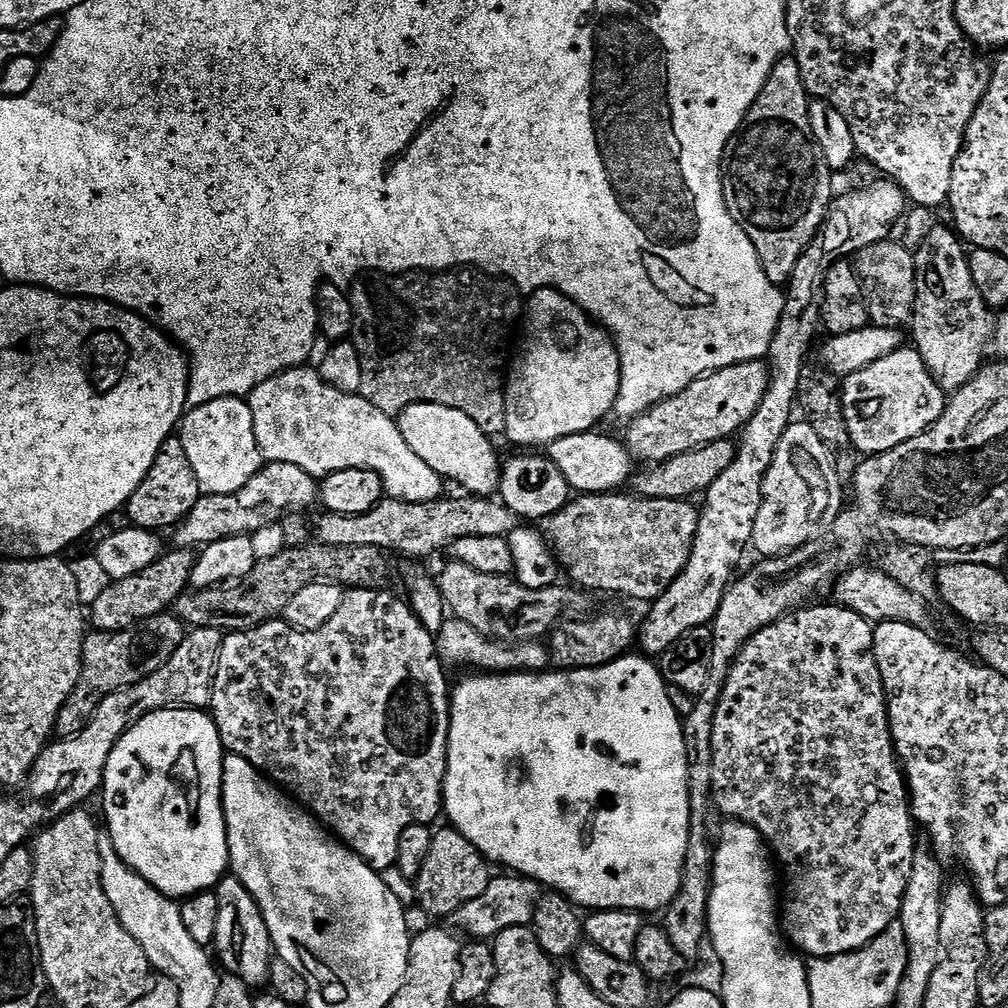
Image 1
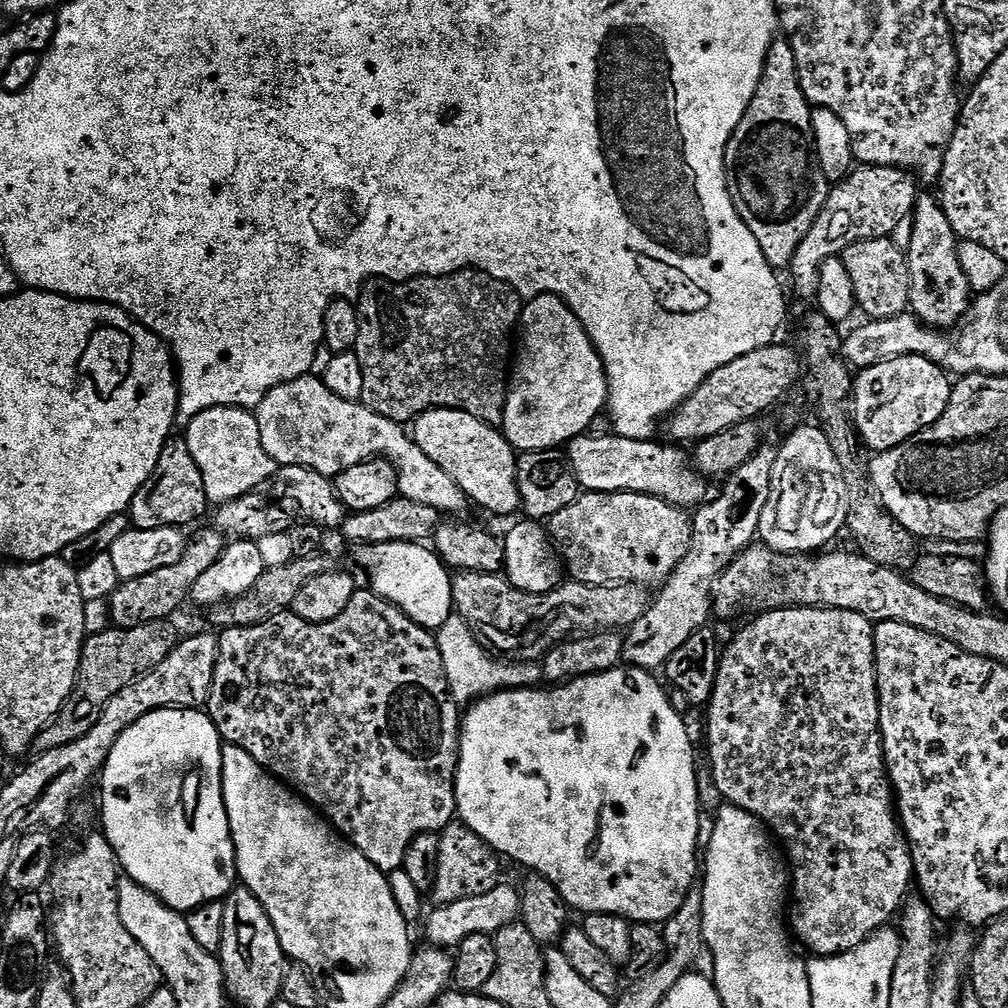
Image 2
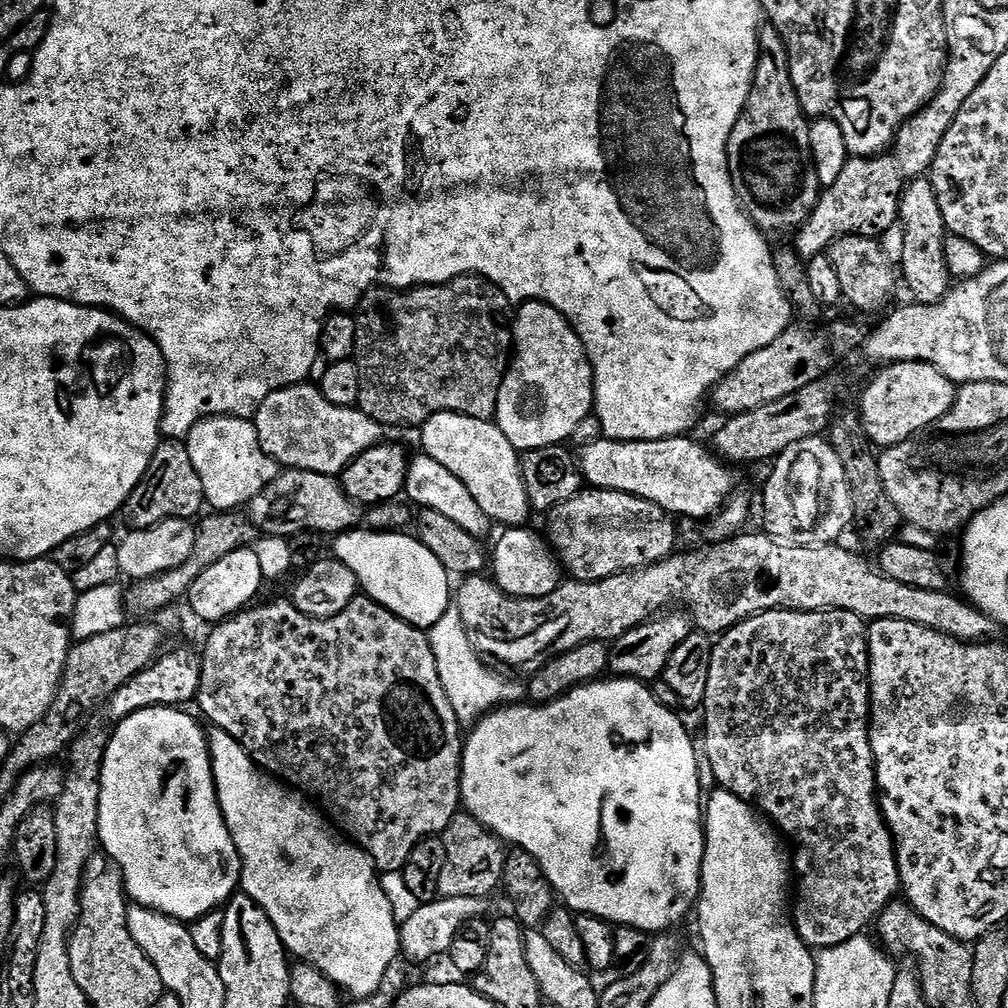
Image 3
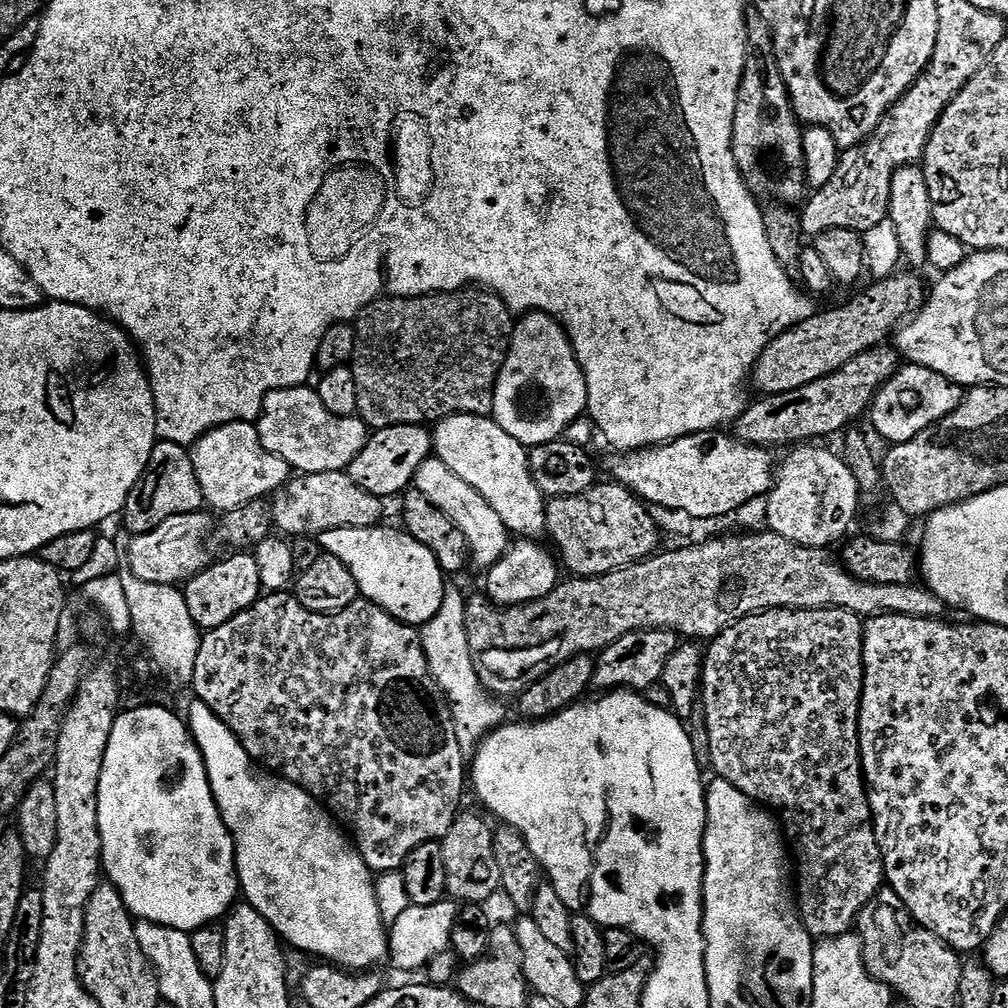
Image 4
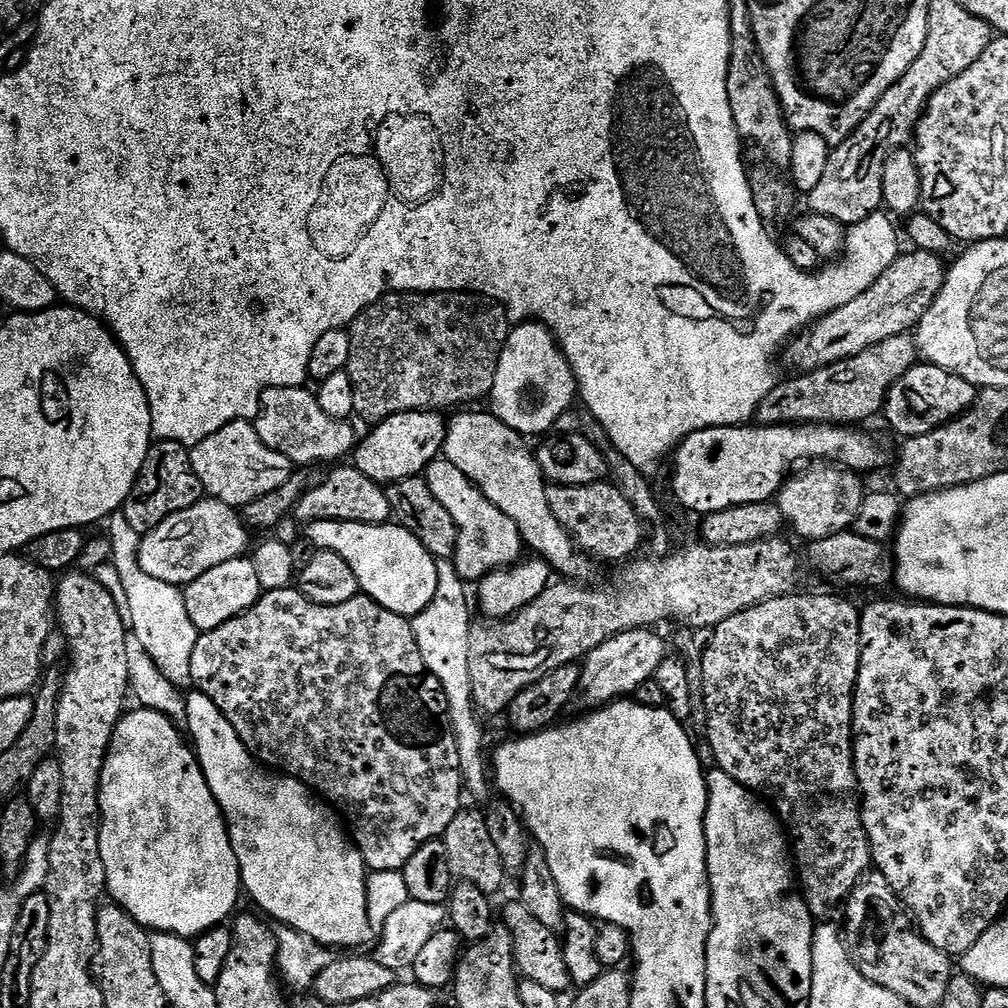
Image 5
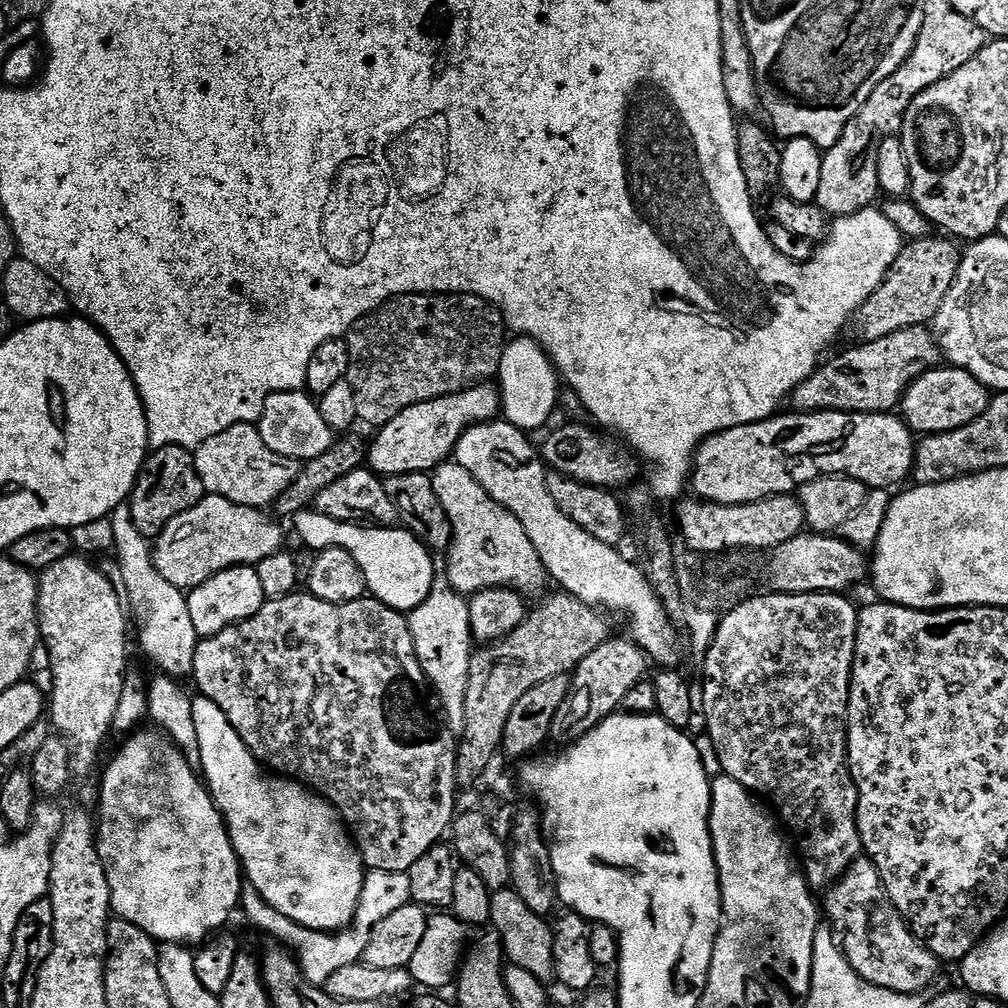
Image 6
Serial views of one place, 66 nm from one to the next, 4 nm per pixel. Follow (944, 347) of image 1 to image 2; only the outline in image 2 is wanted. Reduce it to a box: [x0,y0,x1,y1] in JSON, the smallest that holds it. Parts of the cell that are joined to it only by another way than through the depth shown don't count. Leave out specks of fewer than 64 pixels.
[906,195,970,330]

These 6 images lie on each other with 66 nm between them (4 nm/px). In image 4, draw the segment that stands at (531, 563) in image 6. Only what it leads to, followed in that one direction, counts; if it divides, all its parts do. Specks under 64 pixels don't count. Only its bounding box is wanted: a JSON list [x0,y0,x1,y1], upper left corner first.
[414,458,510,570]

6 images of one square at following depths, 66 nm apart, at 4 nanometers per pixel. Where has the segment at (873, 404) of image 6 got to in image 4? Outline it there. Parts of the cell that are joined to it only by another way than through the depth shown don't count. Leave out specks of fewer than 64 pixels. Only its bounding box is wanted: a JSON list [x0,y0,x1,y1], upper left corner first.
[734,346,901,450]

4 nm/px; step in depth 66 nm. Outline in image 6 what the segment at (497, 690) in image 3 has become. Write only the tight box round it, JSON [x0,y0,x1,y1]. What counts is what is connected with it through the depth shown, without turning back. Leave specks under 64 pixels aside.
[407,567,474,734]

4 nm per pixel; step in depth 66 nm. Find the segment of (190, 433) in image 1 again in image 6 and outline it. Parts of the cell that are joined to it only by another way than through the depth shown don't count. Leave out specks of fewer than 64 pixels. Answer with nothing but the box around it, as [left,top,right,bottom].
[194,424,301,510]

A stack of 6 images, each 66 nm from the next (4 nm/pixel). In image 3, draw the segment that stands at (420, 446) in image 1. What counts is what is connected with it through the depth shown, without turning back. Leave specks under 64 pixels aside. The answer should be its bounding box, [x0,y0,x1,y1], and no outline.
[419,412,534,526]

